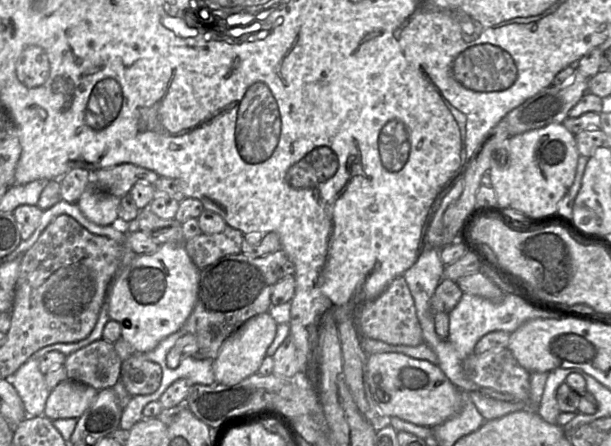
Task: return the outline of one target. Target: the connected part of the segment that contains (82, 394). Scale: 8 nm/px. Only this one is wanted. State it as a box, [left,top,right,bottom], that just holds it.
[43,380,98,420]

